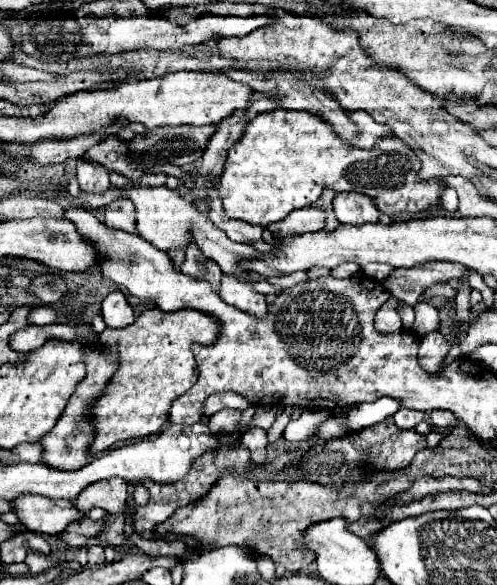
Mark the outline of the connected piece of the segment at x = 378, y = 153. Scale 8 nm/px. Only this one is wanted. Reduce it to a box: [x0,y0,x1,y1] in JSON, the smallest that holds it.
[219,109,443,227]

